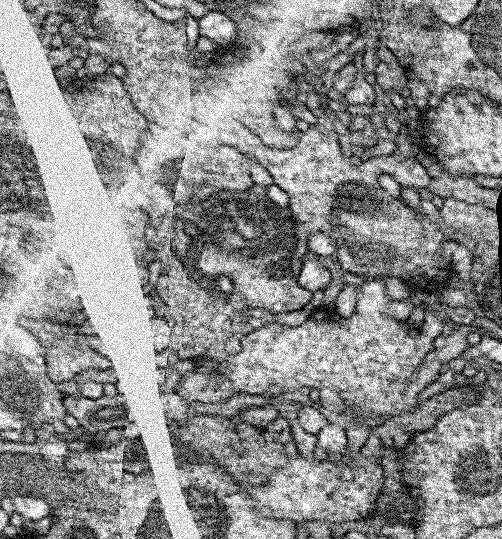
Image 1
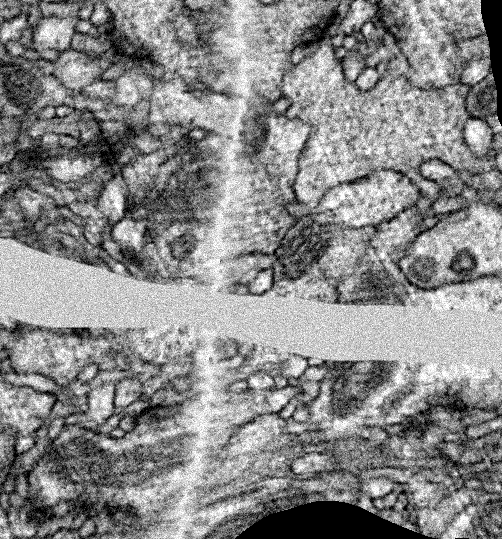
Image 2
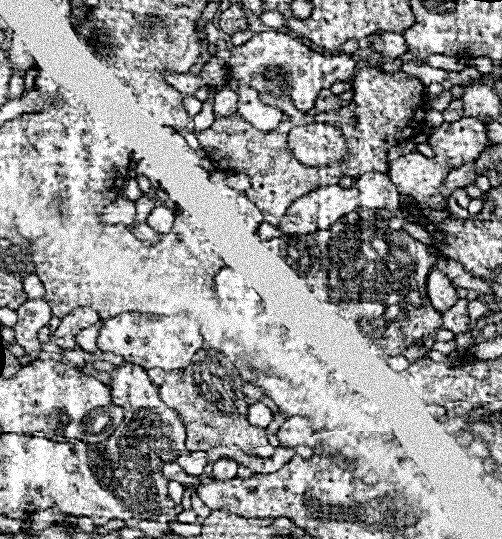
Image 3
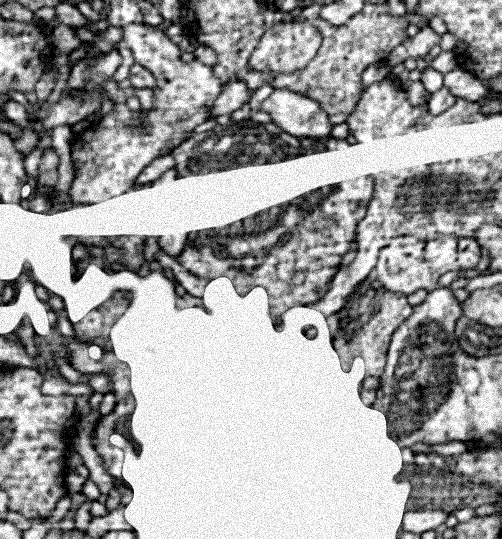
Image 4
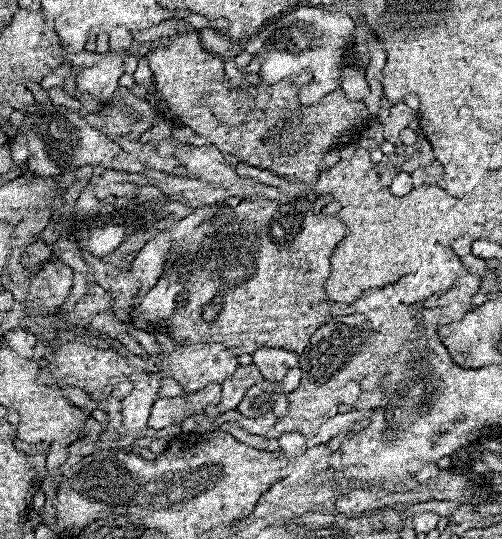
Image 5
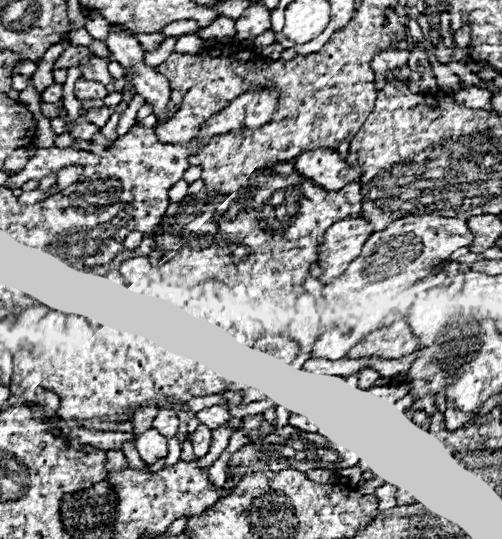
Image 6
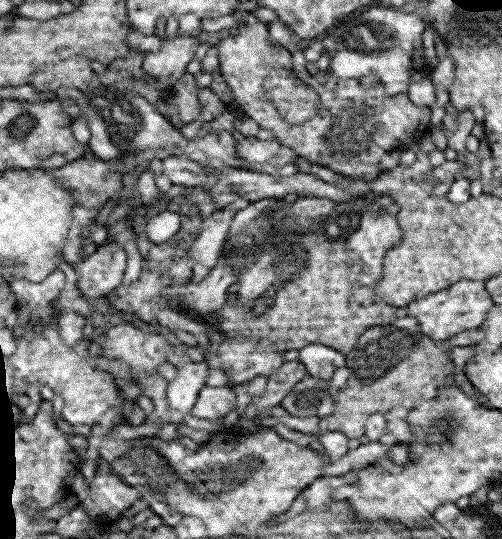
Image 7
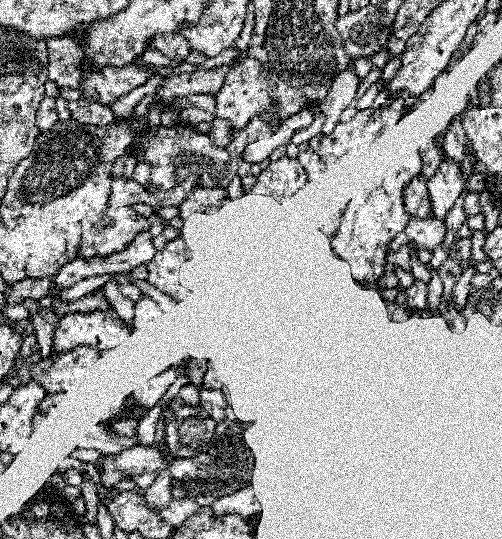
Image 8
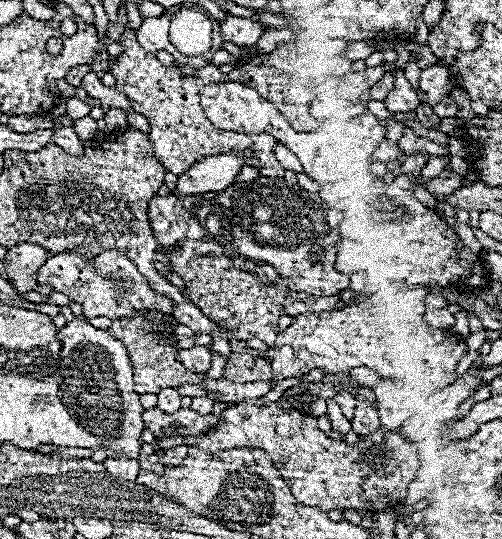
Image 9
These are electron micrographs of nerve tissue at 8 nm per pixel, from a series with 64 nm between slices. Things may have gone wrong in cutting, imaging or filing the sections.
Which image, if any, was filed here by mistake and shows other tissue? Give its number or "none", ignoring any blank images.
8

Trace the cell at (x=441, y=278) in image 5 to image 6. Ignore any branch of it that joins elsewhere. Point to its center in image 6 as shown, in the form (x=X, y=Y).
(x=412, y=249)

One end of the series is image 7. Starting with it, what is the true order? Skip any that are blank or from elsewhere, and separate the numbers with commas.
7, 5, 2, 3, 4, 9, 1, 6

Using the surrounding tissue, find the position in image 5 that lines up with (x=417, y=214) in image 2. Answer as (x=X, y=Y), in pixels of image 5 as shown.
(x=466, y=292)

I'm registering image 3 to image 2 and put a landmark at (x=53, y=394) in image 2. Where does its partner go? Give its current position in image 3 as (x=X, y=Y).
(x=471, y=421)

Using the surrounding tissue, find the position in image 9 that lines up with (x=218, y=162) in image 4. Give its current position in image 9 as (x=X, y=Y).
(x=293, y=223)

